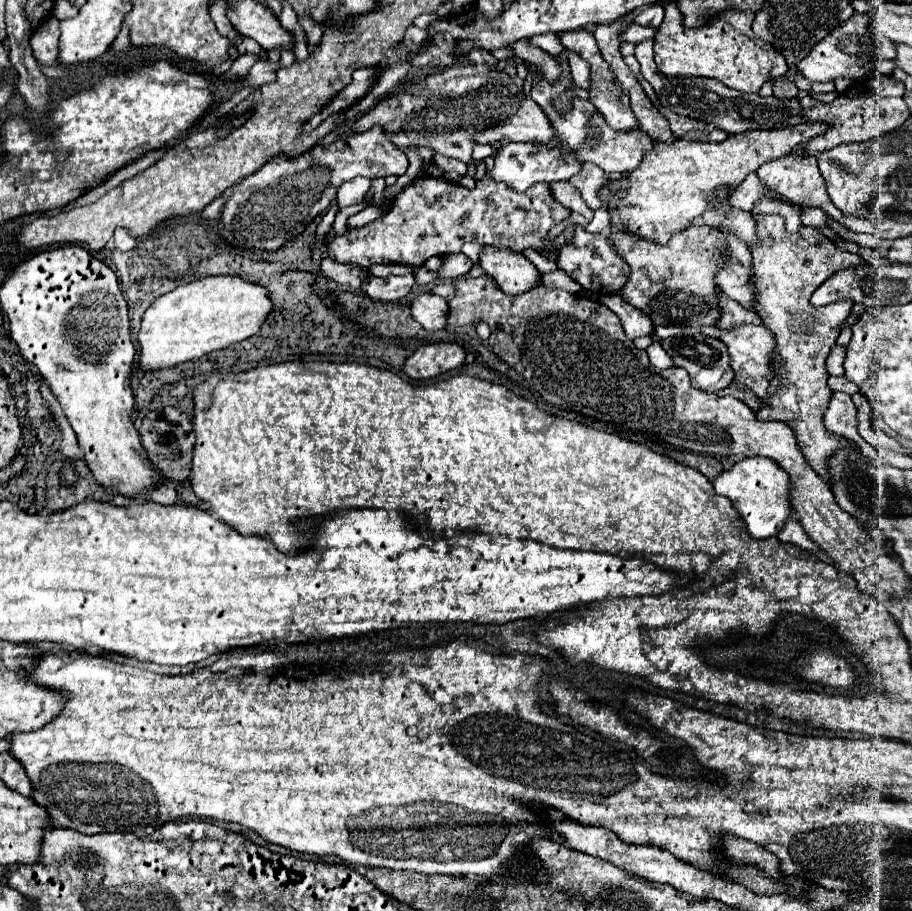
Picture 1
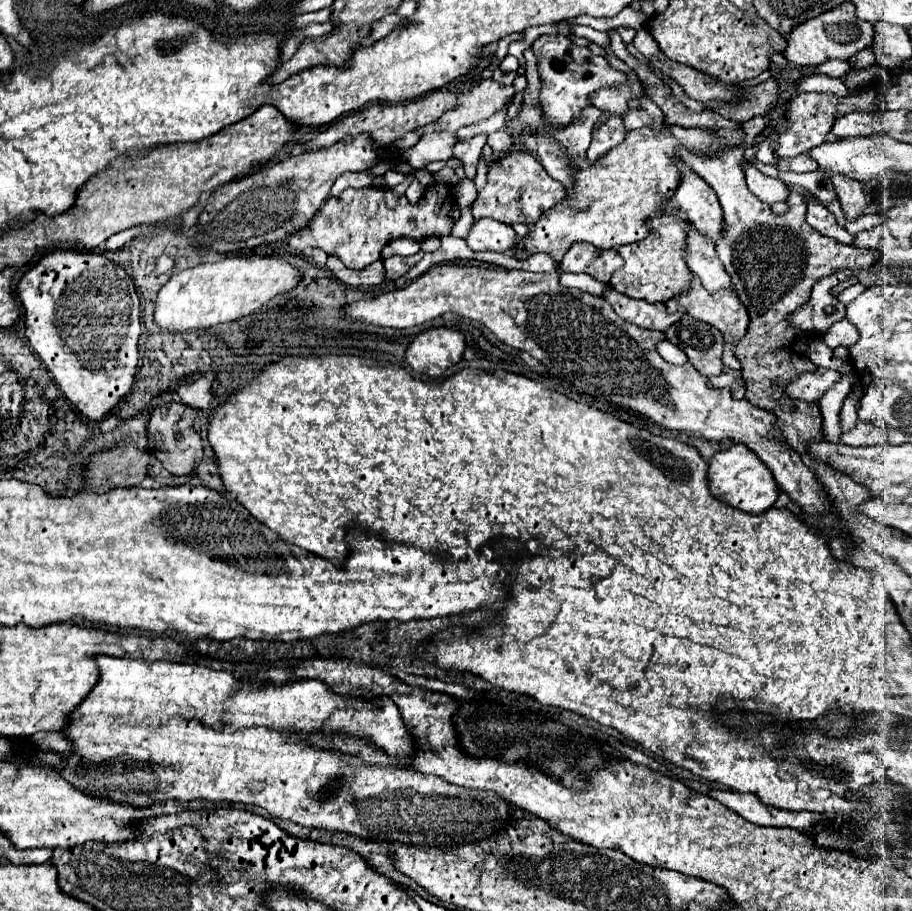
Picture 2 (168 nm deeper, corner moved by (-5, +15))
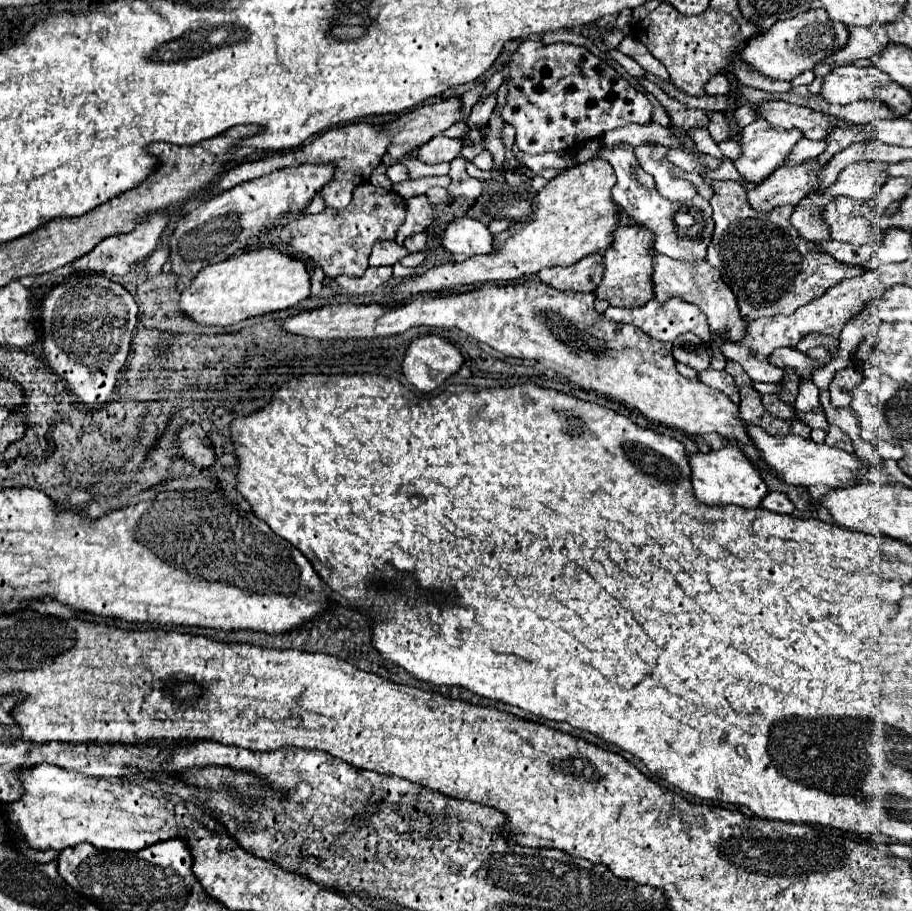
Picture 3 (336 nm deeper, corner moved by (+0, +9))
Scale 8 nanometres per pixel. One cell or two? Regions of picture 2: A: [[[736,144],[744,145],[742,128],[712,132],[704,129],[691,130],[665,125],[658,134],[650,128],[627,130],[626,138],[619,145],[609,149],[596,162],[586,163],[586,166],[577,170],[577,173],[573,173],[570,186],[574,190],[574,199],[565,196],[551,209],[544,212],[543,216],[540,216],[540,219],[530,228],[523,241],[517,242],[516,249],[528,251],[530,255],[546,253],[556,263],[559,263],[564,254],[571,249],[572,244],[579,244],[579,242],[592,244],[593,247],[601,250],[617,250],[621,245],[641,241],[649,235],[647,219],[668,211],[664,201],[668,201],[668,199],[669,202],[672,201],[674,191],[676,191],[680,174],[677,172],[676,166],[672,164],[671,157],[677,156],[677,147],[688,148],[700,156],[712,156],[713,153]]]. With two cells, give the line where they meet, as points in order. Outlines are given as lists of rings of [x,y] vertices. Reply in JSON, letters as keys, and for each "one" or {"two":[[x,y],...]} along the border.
{"A":"one"}

